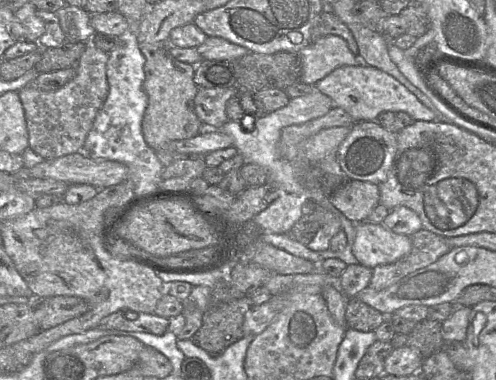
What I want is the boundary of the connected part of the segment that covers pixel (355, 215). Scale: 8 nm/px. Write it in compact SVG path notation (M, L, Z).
M346 179L331 195L331 203L354 223L366 221L379 204L379 185Z

